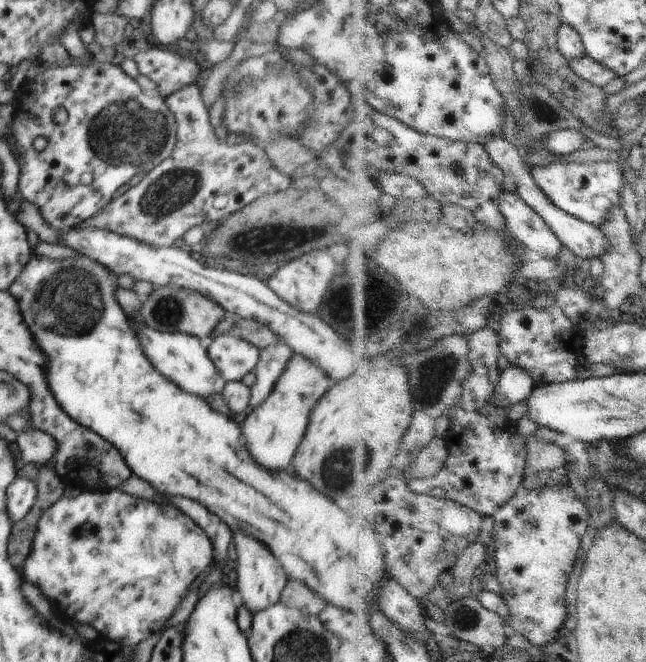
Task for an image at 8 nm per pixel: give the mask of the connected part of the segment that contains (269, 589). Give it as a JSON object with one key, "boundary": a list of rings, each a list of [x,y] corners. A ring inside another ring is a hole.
{"boundary":[[[238,534],[234,538],[236,542],[236,554],[240,554],[240,564],[238,564],[238,582],[236,582],[236,588],[238,588],[238,594],[244,602],[244,606],[250,610],[250,612],[260,613],[261,610],[267,609],[272,605],[279,602],[281,597],[282,588],[286,586],[286,574],[282,570],[282,566],[278,564],[278,560],[268,552],[268,548],[262,548],[258,542],[246,538],[244,534]]]}

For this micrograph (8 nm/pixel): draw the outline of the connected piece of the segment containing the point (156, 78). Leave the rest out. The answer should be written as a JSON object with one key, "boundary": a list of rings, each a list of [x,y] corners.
{"boundary":[[[152,47],[146,51],[132,51],[132,55],[139,72],[156,84],[157,92],[163,98],[196,83],[201,71],[200,63],[190,57],[180,56],[174,50]]]}

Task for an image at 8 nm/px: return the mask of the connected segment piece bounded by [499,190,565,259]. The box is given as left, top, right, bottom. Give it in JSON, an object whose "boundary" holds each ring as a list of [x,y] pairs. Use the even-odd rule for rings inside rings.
{"boundary":[[[517,190],[505,191],[499,200],[507,220],[507,228],[515,238],[545,258],[560,256],[565,243],[553,226]]]}

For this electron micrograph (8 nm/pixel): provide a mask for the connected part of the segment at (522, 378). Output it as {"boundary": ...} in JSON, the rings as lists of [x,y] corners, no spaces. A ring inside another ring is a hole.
{"boundary":[[[514,363],[502,372],[502,378],[496,386],[494,402],[499,407],[511,406],[530,397],[538,388],[537,380],[526,368]]]}

